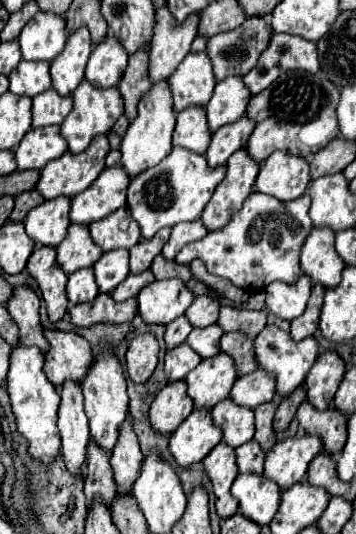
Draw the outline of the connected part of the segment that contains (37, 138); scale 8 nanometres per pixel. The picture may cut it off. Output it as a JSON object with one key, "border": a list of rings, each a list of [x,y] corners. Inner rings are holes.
{"border":[[[32,128],[16,146],[16,162],[20,170],[42,170],[46,162],[60,158],[68,150],[60,128]]]}

